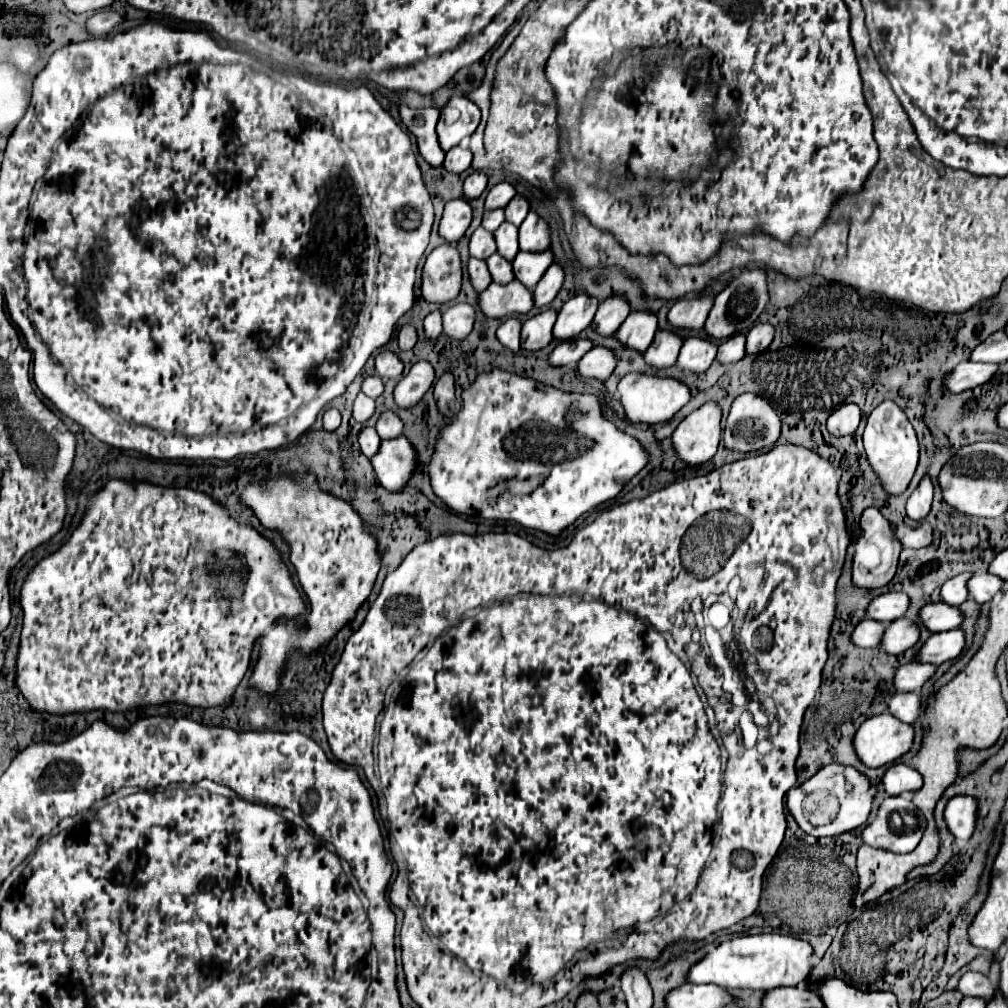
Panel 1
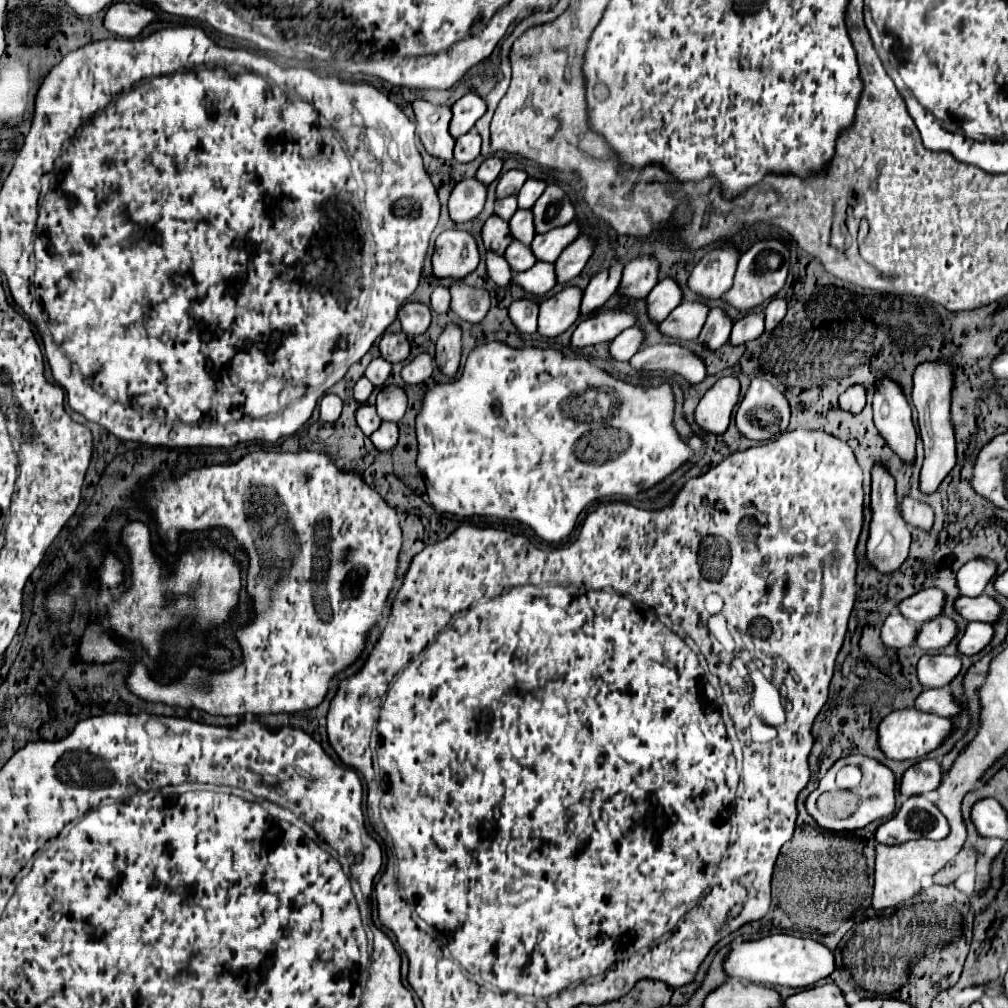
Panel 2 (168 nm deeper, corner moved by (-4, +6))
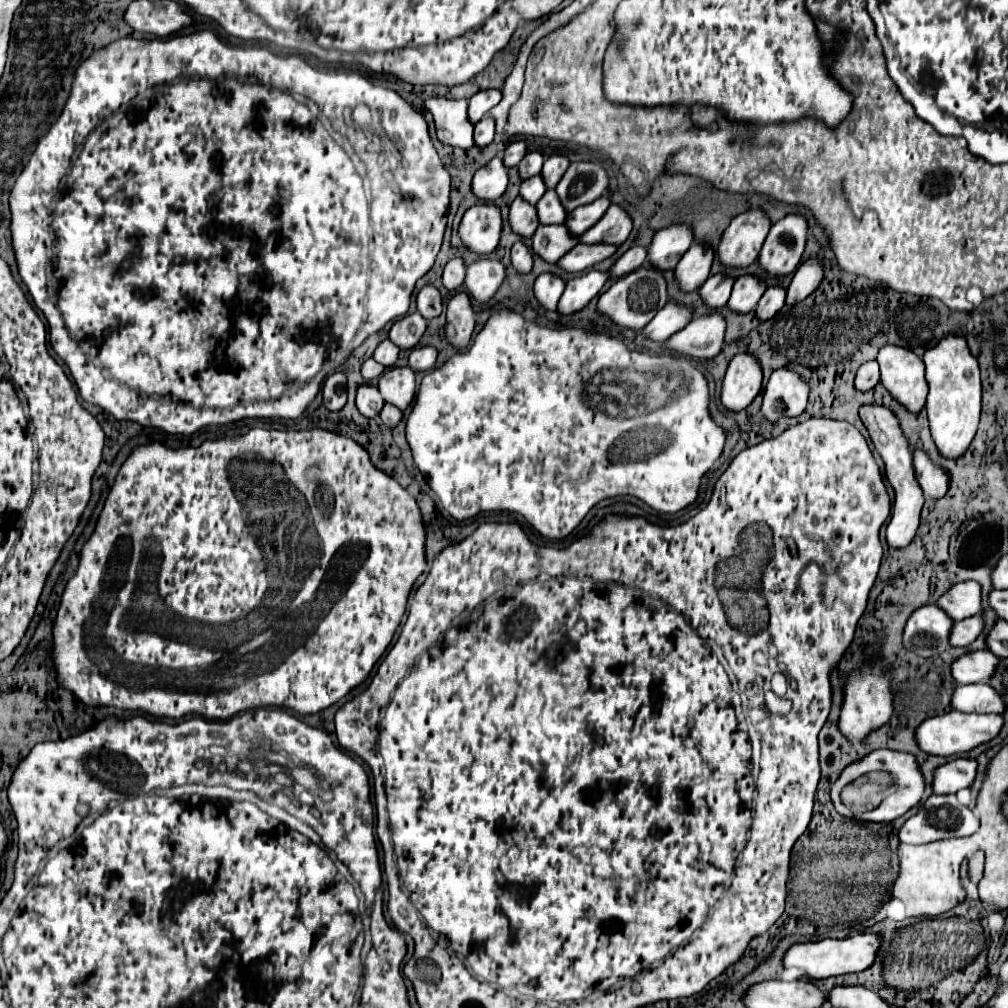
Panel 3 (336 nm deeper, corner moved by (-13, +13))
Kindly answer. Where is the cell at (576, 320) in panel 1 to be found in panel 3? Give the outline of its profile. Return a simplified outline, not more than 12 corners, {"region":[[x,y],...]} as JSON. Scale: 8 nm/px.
{"region":[[632,247],[612,265],[610,279],[636,271],[646,249]]}

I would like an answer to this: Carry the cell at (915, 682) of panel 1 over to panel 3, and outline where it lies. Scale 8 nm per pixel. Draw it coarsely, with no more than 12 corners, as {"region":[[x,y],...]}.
{"region":[[988,649],[966,651],[952,661],[958,685],[984,683],[998,657]]}

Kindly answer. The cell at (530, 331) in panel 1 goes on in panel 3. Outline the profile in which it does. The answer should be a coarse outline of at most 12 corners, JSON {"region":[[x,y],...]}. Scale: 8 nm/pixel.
{"region":[[586,271],[566,281],[558,315],[582,311],[608,273]]}

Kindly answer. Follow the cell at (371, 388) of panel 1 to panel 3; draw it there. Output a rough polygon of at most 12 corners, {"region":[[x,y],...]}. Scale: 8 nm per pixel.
{"region":[[390,339],[376,347],[374,359],[384,367],[392,367],[398,349]]}

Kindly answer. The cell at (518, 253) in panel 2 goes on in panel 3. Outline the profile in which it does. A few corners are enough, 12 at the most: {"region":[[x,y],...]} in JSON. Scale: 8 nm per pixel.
{"region":[[540,225],[532,235],[532,251],[556,263],[578,241],[566,225]]}

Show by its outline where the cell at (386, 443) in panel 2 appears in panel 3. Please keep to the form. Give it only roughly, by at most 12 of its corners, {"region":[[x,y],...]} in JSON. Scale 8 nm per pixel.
{"region":[[384,405],[380,419],[394,429],[402,421],[402,411],[394,405]]}

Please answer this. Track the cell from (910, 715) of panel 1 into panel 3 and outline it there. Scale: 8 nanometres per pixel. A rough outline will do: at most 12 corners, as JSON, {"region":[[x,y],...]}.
{"region":[[986,683],[958,685],[950,705],[964,713],[1002,713]]}

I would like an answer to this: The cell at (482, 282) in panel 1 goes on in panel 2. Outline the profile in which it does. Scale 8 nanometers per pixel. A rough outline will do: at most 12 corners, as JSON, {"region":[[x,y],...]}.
{"region":[[495,252],[487,254],[487,274],[499,286],[511,282],[513,270]]}

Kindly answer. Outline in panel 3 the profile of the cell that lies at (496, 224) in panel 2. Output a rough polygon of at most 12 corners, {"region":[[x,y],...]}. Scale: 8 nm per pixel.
{"region":[[520,197],[510,205],[510,229],[524,241],[538,227],[534,205]]}

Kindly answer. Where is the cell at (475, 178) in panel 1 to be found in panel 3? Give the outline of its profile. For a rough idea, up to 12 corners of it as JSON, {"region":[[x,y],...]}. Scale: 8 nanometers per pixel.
{"region":[[512,141],[502,153],[504,167],[516,167],[526,141]]}

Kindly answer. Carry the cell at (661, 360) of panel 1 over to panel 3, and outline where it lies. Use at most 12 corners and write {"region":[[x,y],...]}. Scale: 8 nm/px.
{"region":[[710,275],[700,287],[700,299],[710,309],[722,309],[734,279]]}

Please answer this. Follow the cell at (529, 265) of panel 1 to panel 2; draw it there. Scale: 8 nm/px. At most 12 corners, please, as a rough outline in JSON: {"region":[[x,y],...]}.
{"region":[[579,222],[537,234],[537,260],[555,262],[579,236]]}

